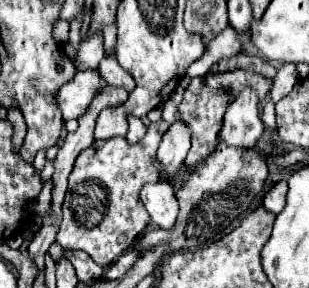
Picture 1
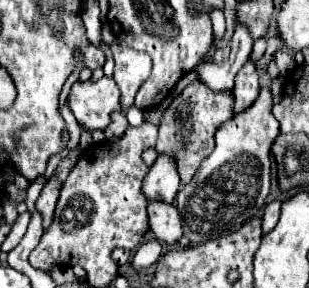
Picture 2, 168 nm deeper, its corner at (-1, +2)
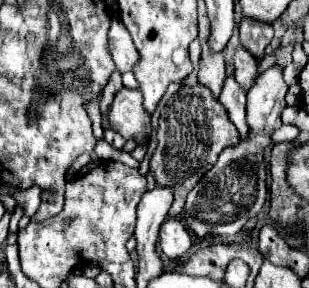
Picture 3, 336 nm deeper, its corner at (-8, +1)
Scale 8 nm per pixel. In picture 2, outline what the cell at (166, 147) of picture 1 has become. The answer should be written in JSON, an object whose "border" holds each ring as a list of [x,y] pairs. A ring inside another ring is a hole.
{"border":[[[157,155],[157,161],[143,179],[143,193],[147,201],[161,199],[173,203],[177,191],[179,191],[179,175],[177,167],[173,167],[173,159],[169,159],[169,155]]]}

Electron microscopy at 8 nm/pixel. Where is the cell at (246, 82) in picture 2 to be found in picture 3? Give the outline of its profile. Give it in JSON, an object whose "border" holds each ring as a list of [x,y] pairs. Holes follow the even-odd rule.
{"border":[[[238,46],[234,54],[234,78],[246,90],[252,88],[256,78],[256,58],[244,46]]]}

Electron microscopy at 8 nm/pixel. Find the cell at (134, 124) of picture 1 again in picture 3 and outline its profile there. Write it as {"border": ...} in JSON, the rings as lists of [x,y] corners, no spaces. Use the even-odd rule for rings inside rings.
{"border":[[[112,20],[110,32],[108,32],[108,40],[110,40],[110,52],[116,64],[116,70],[120,74],[130,72],[134,68],[134,64],[138,62],[138,52],[128,36],[128,30],[124,28],[124,24],[120,24],[120,20]]]}

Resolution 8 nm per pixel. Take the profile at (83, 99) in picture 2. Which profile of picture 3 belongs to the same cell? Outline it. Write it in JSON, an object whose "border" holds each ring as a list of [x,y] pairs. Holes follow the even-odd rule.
{"border":[[[122,88],[110,106],[108,112],[110,124],[126,140],[136,140],[138,146],[148,146],[152,140],[152,122],[150,114],[142,106],[142,96],[138,90]]]}

